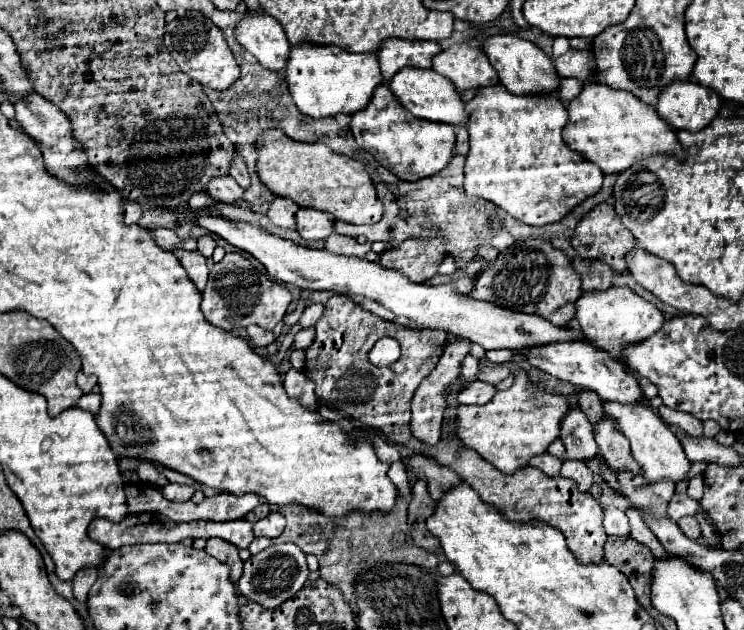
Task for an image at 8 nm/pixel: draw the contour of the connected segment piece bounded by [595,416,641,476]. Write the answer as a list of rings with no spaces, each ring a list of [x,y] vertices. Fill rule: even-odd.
[[[603,418],[595,428],[595,440],[599,446],[599,454],[605,458],[611,470],[627,470],[635,476],[641,476],[639,464],[635,464],[627,438],[615,428],[611,418]]]

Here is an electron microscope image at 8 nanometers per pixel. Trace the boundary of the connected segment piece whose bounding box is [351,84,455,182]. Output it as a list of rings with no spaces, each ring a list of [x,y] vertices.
[[[387,84],[375,90],[375,96],[365,110],[351,116],[351,134],[355,136],[359,148],[367,150],[381,166],[407,182],[415,182],[441,172],[451,162],[455,148],[453,126],[415,118],[411,112],[401,108],[399,100]]]

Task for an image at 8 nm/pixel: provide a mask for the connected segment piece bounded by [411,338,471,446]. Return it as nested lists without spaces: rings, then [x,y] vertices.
[[[459,338],[457,342],[449,342],[445,346],[443,356],[439,358],[435,370],[421,382],[421,386],[417,388],[417,392],[413,396],[413,402],[411,402],[411,432],[417,440],[421,440],[429,446],[437,444],[439,438],[441,438],[441,422],[443,422],[443,412],[445,412],[445,406],[447,406],[445,392],[457,380],[461,360],[469,354],[469,346],[471,346],[471,342],[463,340],[463,338]]]

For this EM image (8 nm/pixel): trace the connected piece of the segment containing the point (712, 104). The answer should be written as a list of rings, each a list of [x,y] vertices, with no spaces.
[[[677,80],[661,92],[655,110],[675,130],[699,132],[711,124],[719,112],[719,106],[719,96],[709,88],[689,80]]]

